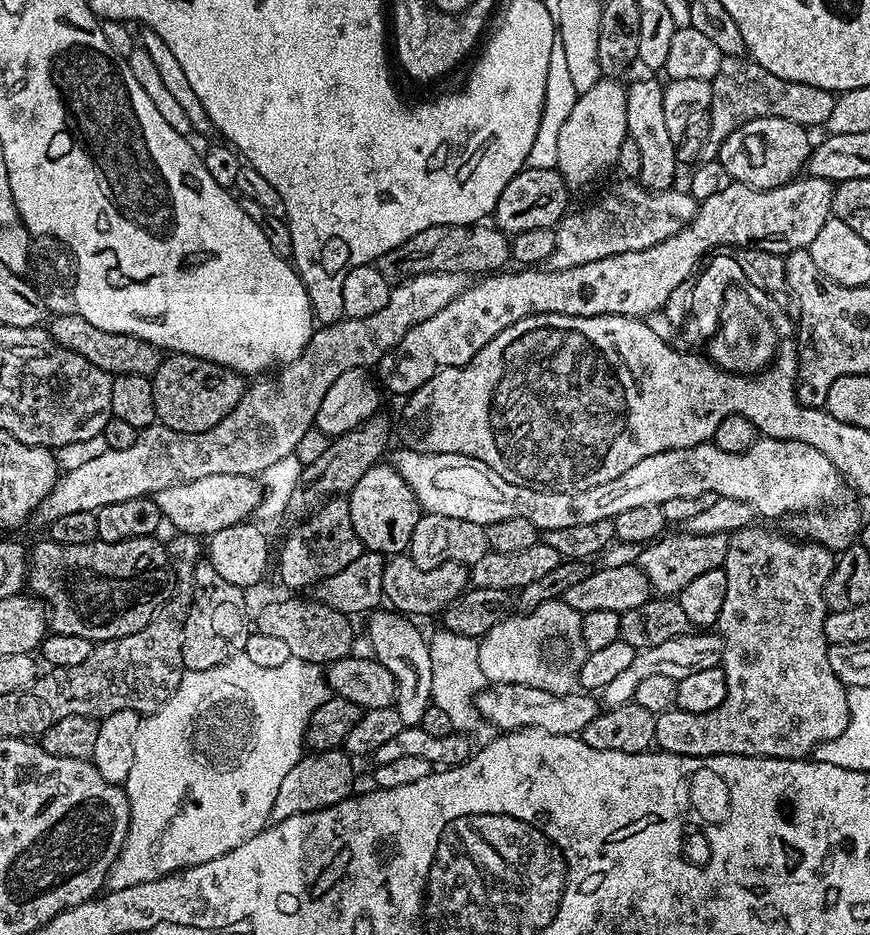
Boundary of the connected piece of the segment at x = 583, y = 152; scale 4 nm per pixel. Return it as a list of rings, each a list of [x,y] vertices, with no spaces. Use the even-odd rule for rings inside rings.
[[[602,78],[594,84],[590,90],[581,93],[574,109],[558,135],[557,171],[560,172],[569,189],[576,190],[580,186],[586,186],[609,169],[615,167],[618,150],[622,142],[627,139],[628,127],[626,126],[626,98],[627,89],[621,81],[614,78]]]

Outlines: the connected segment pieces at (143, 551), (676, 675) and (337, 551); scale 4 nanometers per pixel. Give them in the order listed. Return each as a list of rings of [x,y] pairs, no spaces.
[[[156,536],[107,544],[93,540],[82,546],[62,546],[41,538],[30,548],[27,587],[46,605],[46,624],[58,634],[78,634],[94,642],[117,640],[142,630],[172,597],[172,558]]]
[[[689,630],[684,636],[670,638],[670,642],[661,642],[659,646],[639,649],[623,674],[618,674],[610,686],[602,690],[602,700],[607,707],[617,708],[623,704],[635,701],[639,684],[650,674],[666,674],[666,678],[678,681],[695,674],[697,670],[710,670],[718,668],[724,662],[724,639],[712,630]]]
[[[347,499],[325,500],[301,520],[304,521],[285,538],[280,548],[280,580],[288,588],[315,589],[326,578],[338,574],[338,570],[346,570],[354,558],[366,551],[358,534],[354,534],[354,521],[350,518]]]

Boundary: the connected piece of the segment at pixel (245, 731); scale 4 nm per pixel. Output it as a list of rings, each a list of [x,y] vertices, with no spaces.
[[[244,655],[231,656],[226,662],[214,666],[210,670],[185,671],[181,676],[174,694],[164,704],[161,704],[155,712],[147,713],[141,719],[138,726],[138,734],[134,734],[134,766],[130,766],[128,779],[122,787],[128,793],[130,802],[130,826],[126,834],[126,842],[122,846],[120,856],[110,866],[108,871],[107,887],[113,892],[126,890],[126,886],[138,886],[142,882],[154,882],[163,876],[171,876],[172,873],[182,868],[198,866],[202,862],[210,862],[250,839],[254,834],[261,832],[269,823],[274,798],[278,798],[278,790],[282,787],[282,781],[294,766],[306,754],[306,737],[308,735],[308,723],[310,714],[322,706],[322,702],[330,695],[326,672],[321,665],[311,664],[305,660],[288,660],[283,666],[257,666],[250,662],[250,658]]]

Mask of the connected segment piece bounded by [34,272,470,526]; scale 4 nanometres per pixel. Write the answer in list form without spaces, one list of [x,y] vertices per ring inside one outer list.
[[[435,272],[434,274],[418,274],[417,276],[409,276],[407,278],[401,279],[399,281],[399,283],[397,283],[395,285],[395,287],[393,287],[393,289],[392,289],[392,293],[390,294],[390,302],[386,302],[386,306],[382,306],[382,310],[378,310],[378,314],[370,314],[370,318],[342,318],[336,324],[326,324],[326,325],[317,327],[315,329],[315,331],[313,331],[311,333],[311,335],[309,335],[308,344],[302,350],[302,354],[298,354],[298,358],[294,358],[294,362],[290,362],[289,364],[285,364],[279,370],[276,370],[276,371],[280,371],[280,372],[273,371],[271,374],[268,374],[268,375],[273,374],[273,376],[265,375],[263,378],[260,378],[260,379],[265,378],[265,380],[260,380],[257,382],[257,384],[249,383],[247,385],[247,387],[245,387],[244,396],[238,402],[238,406],[234,406],[234,410],[230,410],[230,414],[226,414],[226,418],[222,418],[222,422],[218,422],[218,426],[214,426],[210,430],[202,430],[198,434],[182,434],[178,430],[170,430],[164,424],[157,422],[157,423],[151,424],[151,426],[149,426],[149,428],[139,429],[139,431],[137,431],[137,434],[136,434],[136,441],[134,442],[134,446],[129,446],[129,448],[127,450],[114,450],[113,448],[108,447],[105,454],[99,455],[99,457],[97,459],[91,459],[90,462],[83,463],[83,465],[78,466],[77,469],[70,469],[68,471],[65,471],[63,473],[63,475],[61,475],[59,477],[59,479],[57,479],[55,486],[53,486],[52,489],[50,490],[50,494],[46,494],[46,498],[42,501],[42,503],[40,505],[38,505],[38,507],[36,507],[36,510],[34,513],[35,523],[38,522],[41,524],[41,526],[47,526],[47,525],[53,524],[58,518],[62,518],[62,514],[74,514],[74,513],[76,513],[77,510],[86,510],[87,512],[96,513],[99,508],[101,508],[102,506],[106,506],[107,504],[113,504],[114,502],[126,502],[130,498],[138,498],[139,496],[151,497],[153,494],[155,494],[157,492],[161,492],[162,490],[166,490],[167,488],[169,488],[170,486],[174,486],[175,484],[194,482],[195,479],[209,477],[214,474],[240,474],[240,475],[248,475],[248,476],[252,476],[252,477],[259,477],[261,474],[263,474],[264,471],[266,471],[267,468],[269,468],[270,466],[274,466],[274,462],[278,462],[281,458],[286,458],[287,456],[293,455],[293,453],[295,453],[297,451],[296,447],[298,447],[299,444],[303,442],[304,435],[306,435],[307,432],[310,430],[313,431],[313,428],[314,428],[314,425],[316,422],[316,415],[318,414],[318,406],[322,406],[322,398],[326,398],[326,390],[330,390],[330,386],[334,386],[334,382],[338,382],[338,378],[340,375],[346,374],[346,370],[354,370],[355,368],[366,368],[369,370],[375,369],[376,365],[380,363],[380,360],[382,359],[382,357],[385,354],[387,354],[387,352],[389,352],[390,349],[392,349],[394,346],[398,346],[398,342],[400,341],[400,339],[402,339],[402,337],[404,337],[404,335],[407,332],[409,332],[410,329],[412,329],[414,326],[418,326],[418,322],[424,322],[426,320],[426,318],[432,318],[434,316],[434,314],[438,314],[438,310],[442,310],[442,306],[450,306],[450,302],[454,302],[454,298],[458,298],[458,294],[462,294],[464,292],[465,288],[468,287],[469,283],[470,283],[470,280],[469,280],[469,277],[467,277],[467,276],[463,276],[462,274],[446,274],[445,272]]]

